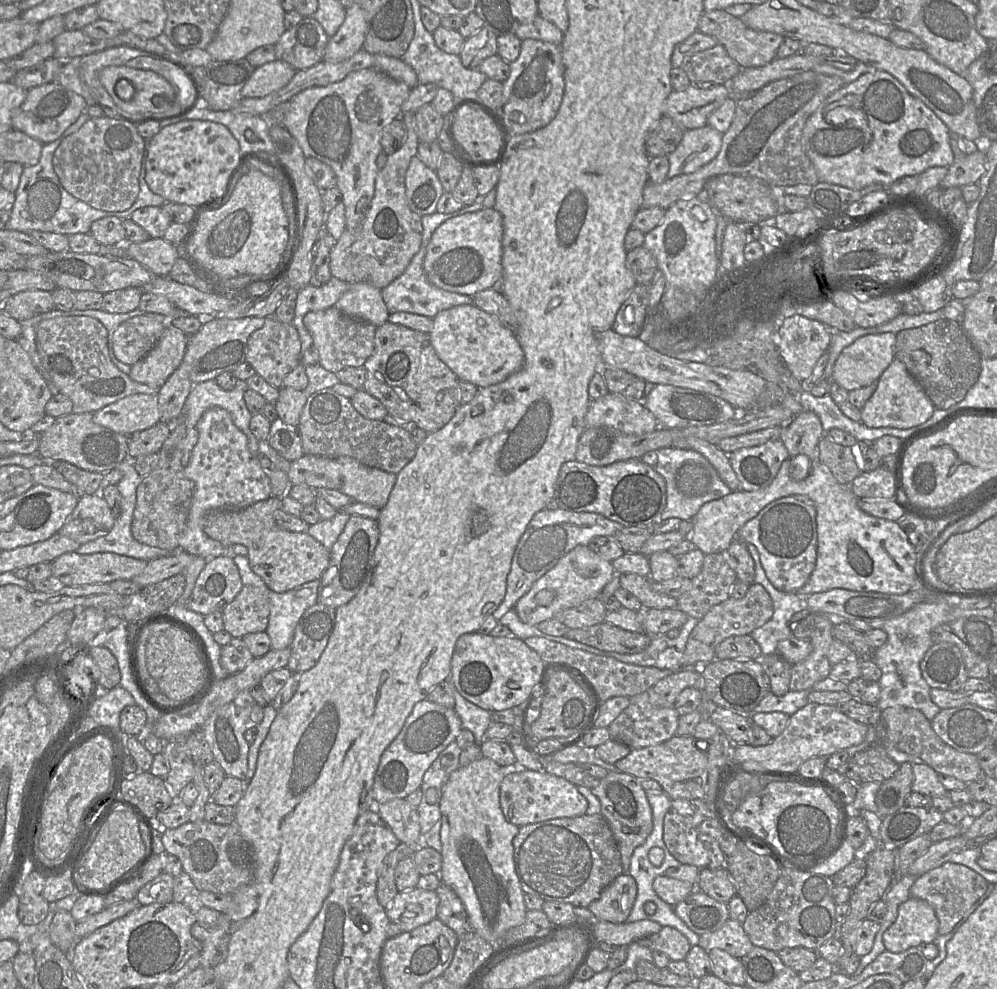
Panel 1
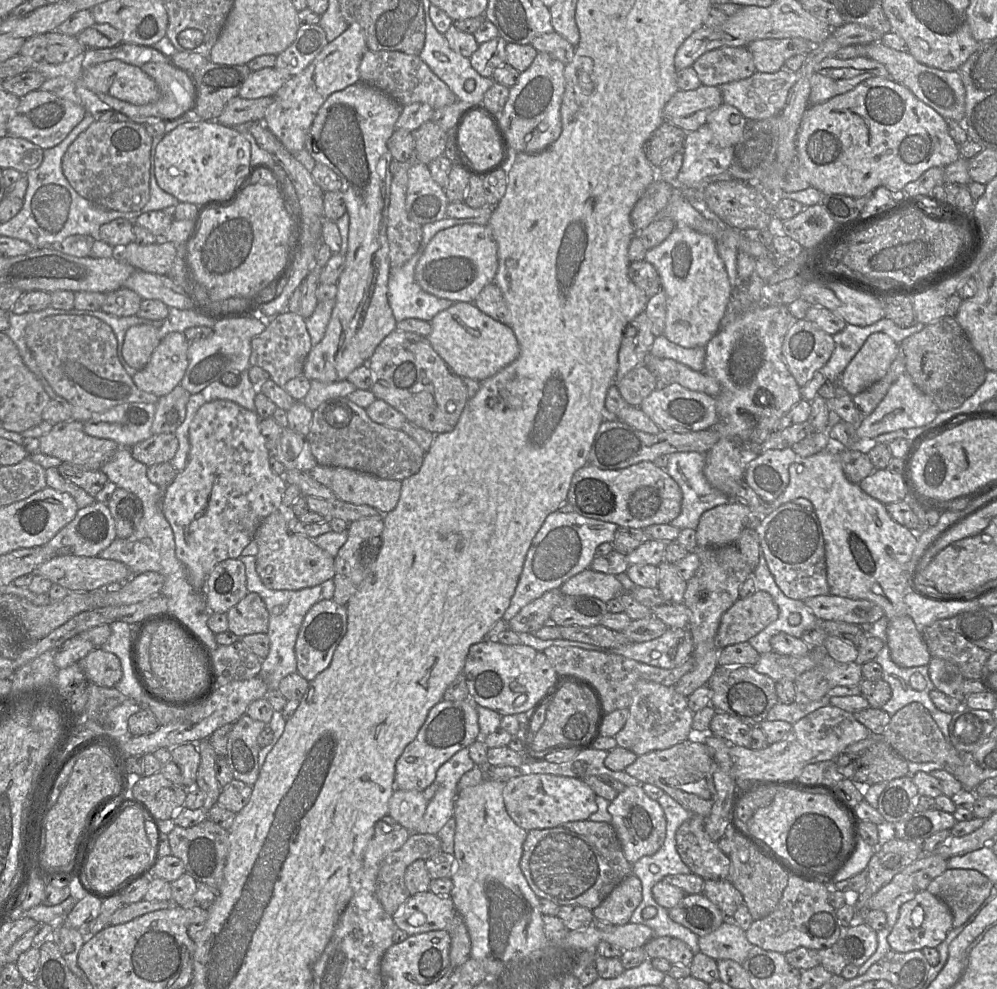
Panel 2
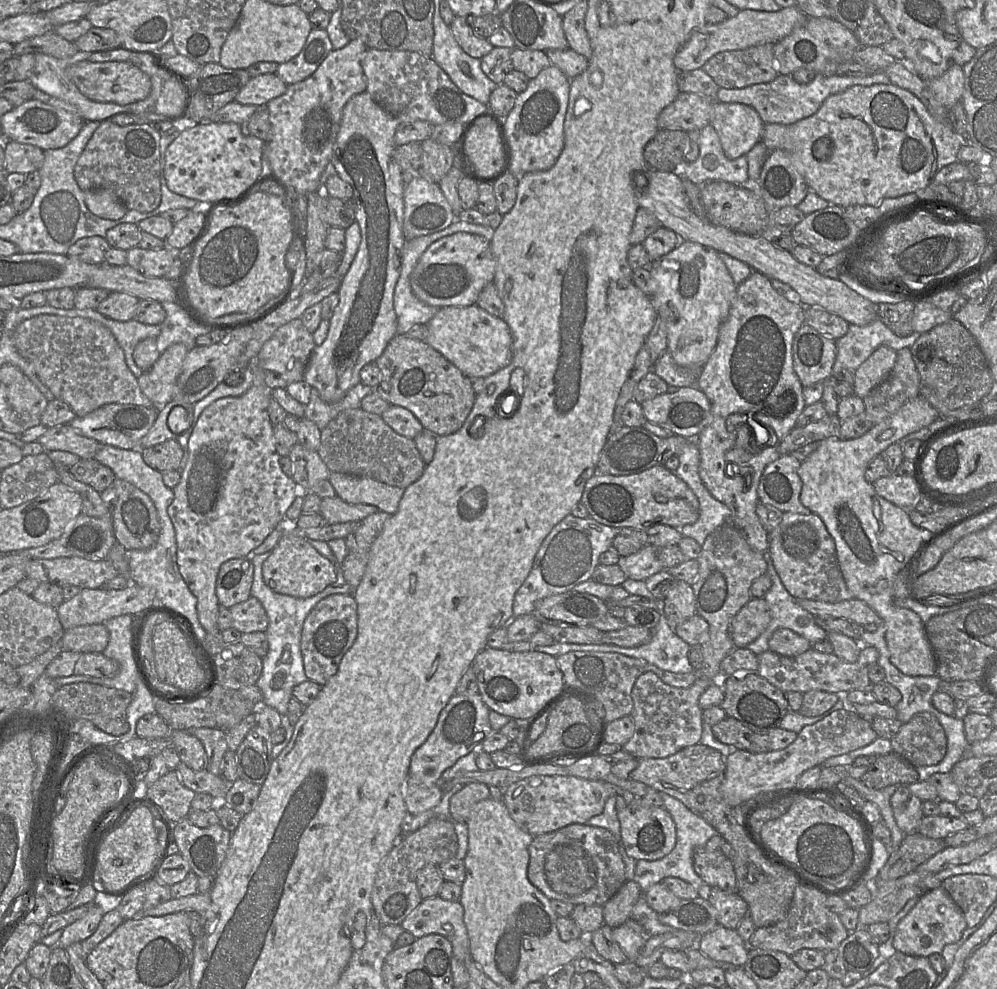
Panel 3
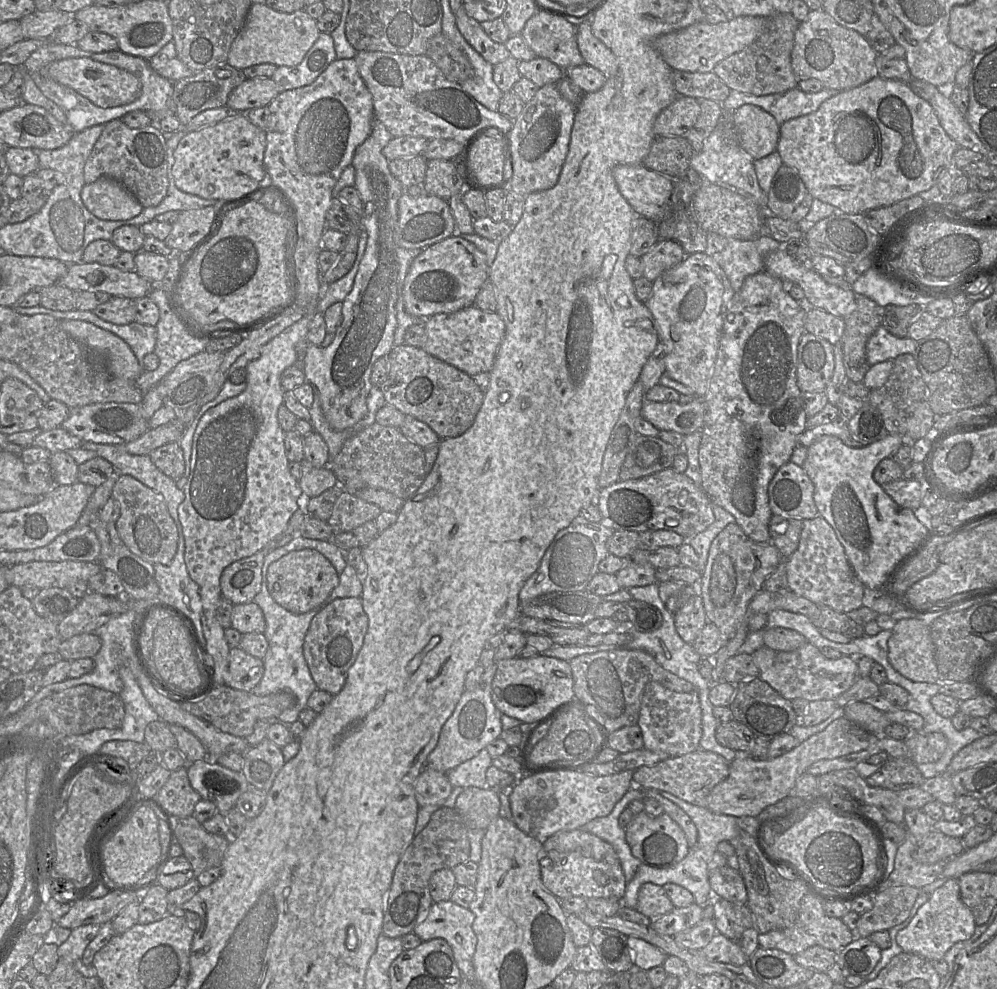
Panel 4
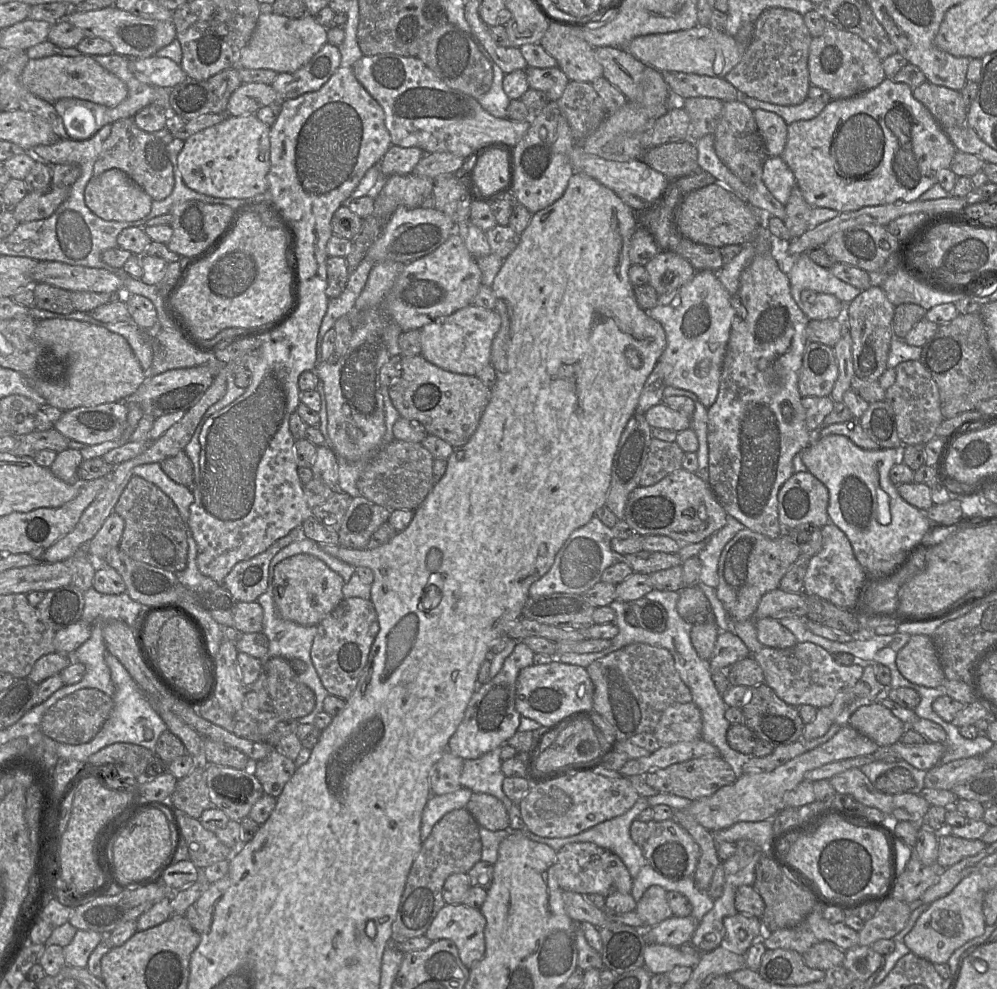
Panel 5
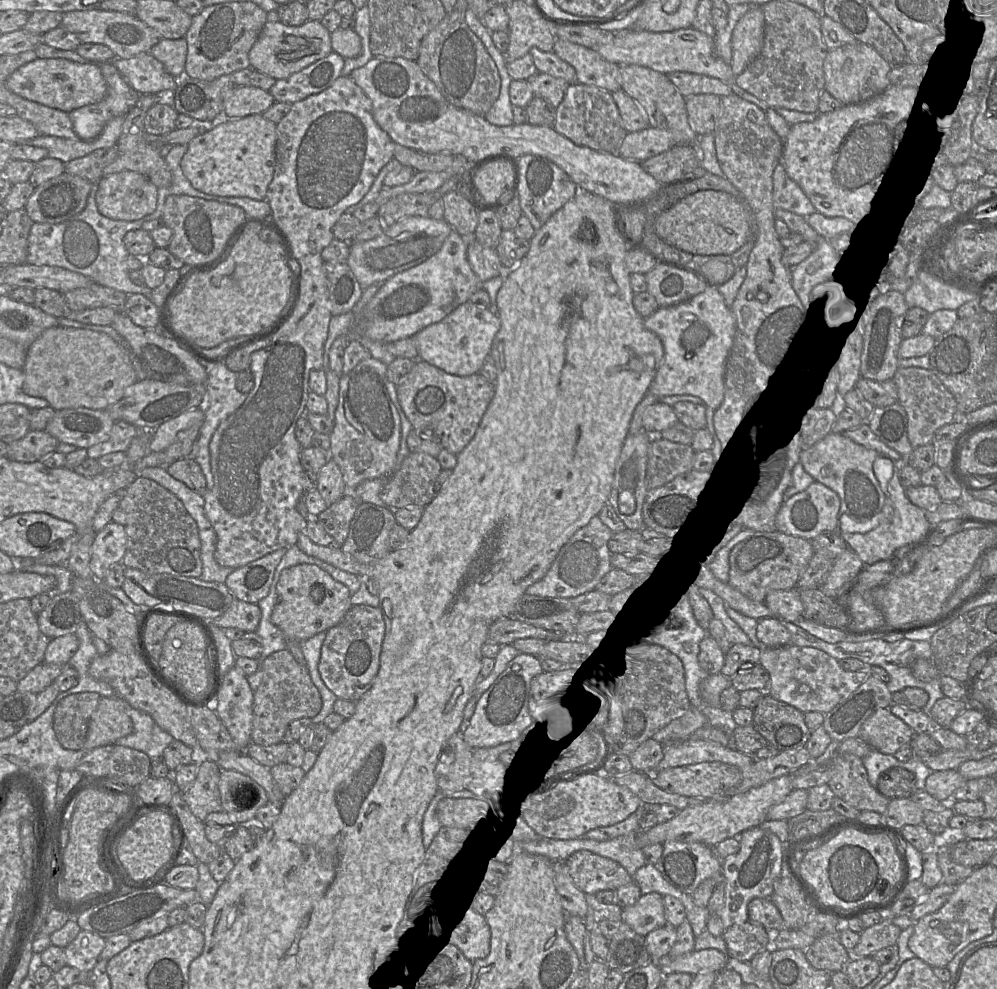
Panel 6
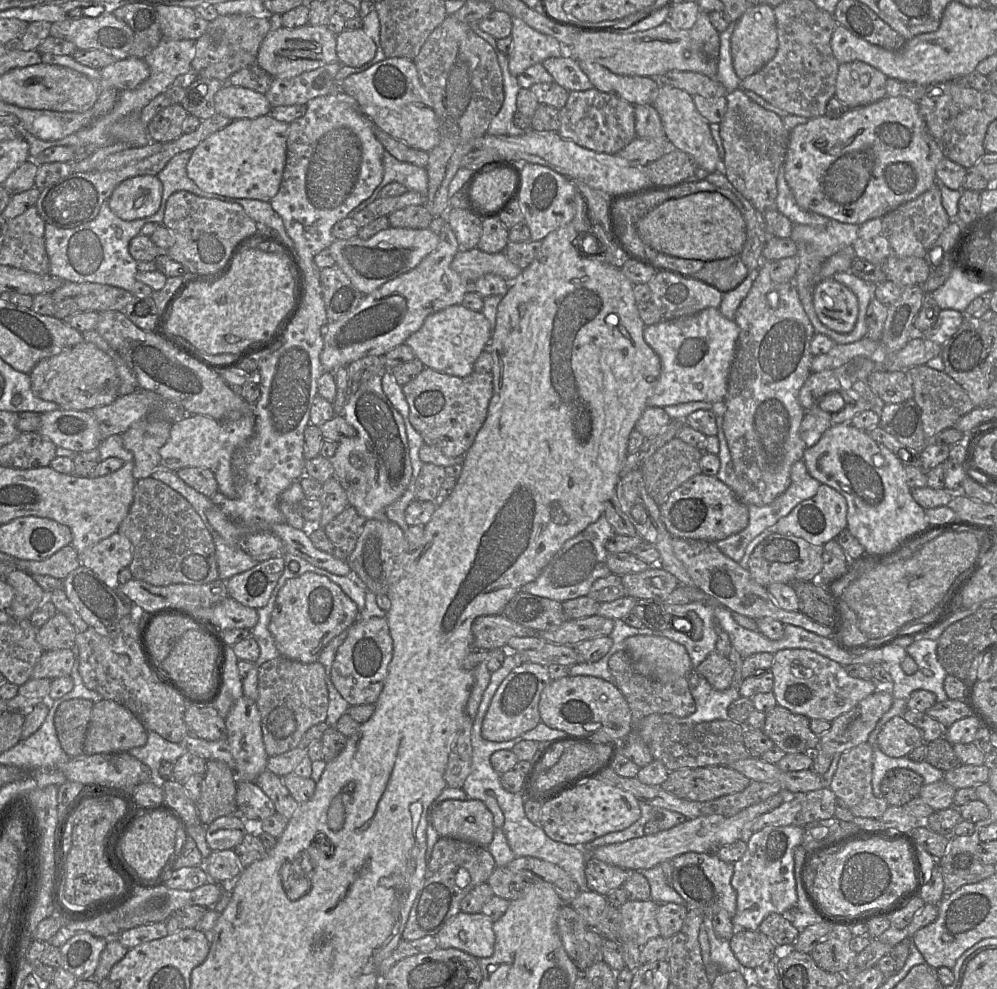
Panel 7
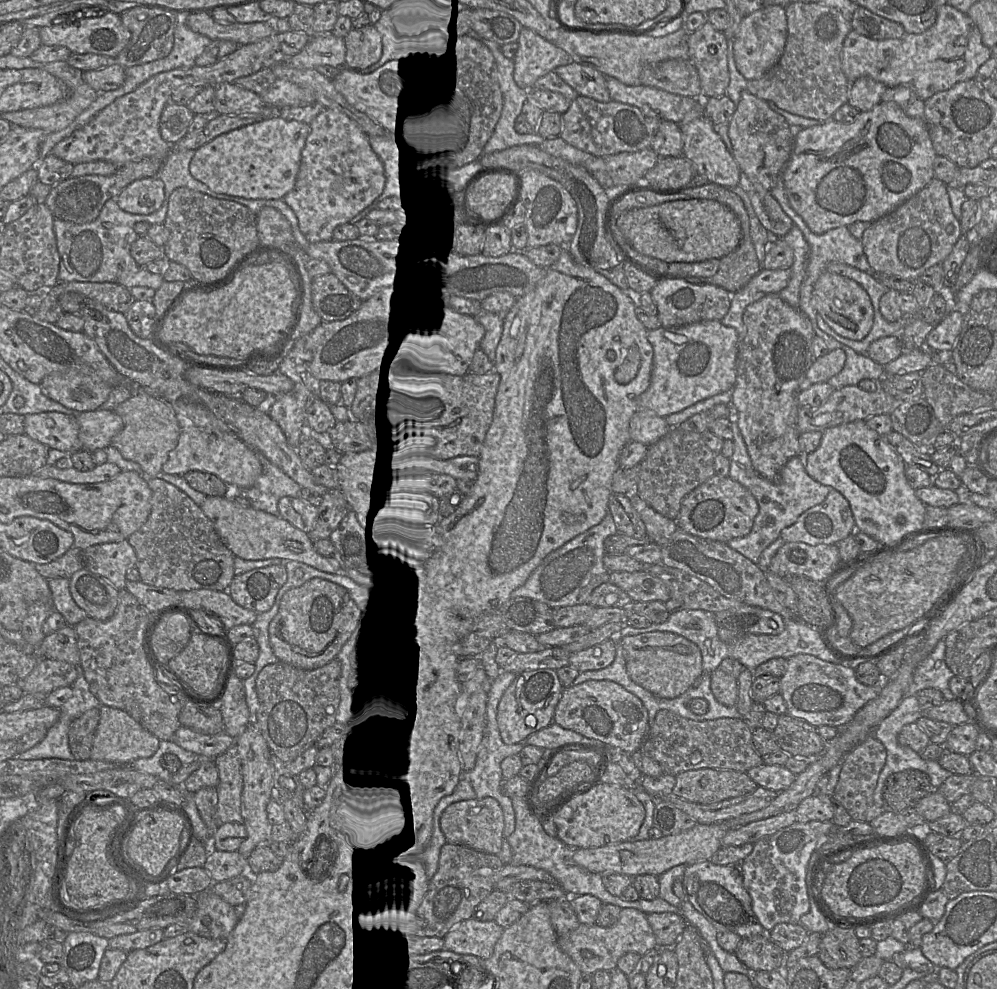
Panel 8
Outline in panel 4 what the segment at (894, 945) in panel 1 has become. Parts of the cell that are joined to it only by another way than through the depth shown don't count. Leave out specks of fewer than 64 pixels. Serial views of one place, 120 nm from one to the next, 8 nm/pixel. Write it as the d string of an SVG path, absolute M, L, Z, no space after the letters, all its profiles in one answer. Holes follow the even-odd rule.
M949 878L929 895L910 923L897 933L896 941L902 952L937 960L942 959L956 942L971 938L975 927L972 911L961 900L958 878Z

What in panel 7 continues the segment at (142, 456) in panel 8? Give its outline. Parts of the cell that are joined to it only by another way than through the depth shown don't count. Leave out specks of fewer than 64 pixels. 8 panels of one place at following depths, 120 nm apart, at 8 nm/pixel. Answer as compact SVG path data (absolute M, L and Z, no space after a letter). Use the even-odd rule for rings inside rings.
M144 419L122 434L124 447L134 455L132 475L136 480L148 478L161 462L160 448L170 437L171 422Z

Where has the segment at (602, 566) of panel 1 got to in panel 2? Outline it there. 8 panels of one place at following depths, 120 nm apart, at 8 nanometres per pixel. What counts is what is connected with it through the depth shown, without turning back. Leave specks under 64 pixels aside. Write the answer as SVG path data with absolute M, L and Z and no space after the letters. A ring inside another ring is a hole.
M559 589L546 592L541 597L525 605L509 622L508 629L516 633L535 633L550 622L552 610L558 606L565 595Z

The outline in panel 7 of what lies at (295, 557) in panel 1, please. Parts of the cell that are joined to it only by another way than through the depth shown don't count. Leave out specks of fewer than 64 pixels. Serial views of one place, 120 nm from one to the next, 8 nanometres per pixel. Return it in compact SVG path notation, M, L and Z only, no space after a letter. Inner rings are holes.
M306 572L288 579L280 589L269 630L280 655L304 664L318 662L321 651L359 617L353 600L328 577Z

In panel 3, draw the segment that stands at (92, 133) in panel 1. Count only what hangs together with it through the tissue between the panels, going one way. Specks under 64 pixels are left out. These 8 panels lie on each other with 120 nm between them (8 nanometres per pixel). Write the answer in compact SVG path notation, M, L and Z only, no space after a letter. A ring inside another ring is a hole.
M111 120L102 121L75 165L78 186L82 191L111 190L128 210L155 210L162 198L160 139L161 134L148 123L119 126Z

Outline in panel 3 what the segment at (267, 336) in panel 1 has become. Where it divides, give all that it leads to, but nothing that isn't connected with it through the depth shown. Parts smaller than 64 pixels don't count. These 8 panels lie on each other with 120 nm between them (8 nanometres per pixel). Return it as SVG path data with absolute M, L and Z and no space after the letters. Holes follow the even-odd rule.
M297 318L279 327L255 360L259 367L279 373L290 384L304 379L315 346L312 334Z

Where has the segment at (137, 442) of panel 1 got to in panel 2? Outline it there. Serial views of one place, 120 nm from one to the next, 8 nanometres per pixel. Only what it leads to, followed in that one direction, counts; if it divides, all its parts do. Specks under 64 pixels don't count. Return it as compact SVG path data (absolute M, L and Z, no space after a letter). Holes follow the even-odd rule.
M174 433L153 434L130 448L133 457L148 467L171 462L179 447Z

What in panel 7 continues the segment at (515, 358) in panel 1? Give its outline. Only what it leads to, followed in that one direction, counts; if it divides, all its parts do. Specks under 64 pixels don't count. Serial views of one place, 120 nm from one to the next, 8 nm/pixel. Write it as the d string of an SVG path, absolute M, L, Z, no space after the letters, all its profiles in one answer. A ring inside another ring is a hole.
M462 304L452 305L429 315L421 328L411 334L405 343L413 350L415 357L425 367L456 377L466 377L474 372L474 363L486 349L491 338L491 326L482 312L465 308Z

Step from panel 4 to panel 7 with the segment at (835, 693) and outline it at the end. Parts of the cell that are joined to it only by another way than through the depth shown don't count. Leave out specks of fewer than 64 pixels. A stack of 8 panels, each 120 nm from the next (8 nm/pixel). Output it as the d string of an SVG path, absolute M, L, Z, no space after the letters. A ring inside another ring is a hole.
M782 649L773 656L770 671L774 676L772 693L777 704L809 719L831 722L880 688L872 679L850 676L842 665L812 650Z

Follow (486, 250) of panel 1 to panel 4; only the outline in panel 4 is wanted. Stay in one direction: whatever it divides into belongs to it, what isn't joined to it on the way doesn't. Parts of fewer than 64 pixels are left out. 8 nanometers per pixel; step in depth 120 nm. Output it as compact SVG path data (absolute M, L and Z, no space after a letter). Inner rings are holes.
M450 236L424 248L413 260L404 281L403 300L407 313L425 320L474 305L481 287L489 281L486 256L461 236Z

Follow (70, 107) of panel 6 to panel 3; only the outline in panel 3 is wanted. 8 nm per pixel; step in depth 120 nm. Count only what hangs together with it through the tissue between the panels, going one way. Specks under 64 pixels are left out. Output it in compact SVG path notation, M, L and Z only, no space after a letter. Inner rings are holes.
M83 60L66 68L67 77L88 99L96 102L127 105L144 100L151 91L150 77L130 62L91 62Z

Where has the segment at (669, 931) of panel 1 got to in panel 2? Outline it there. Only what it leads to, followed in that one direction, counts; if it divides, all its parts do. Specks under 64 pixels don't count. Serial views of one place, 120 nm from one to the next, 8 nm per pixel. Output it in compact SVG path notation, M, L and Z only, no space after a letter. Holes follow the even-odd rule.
M668 936L653 937L642 948L647 958L664 958L671 965L689 967L694 955L683 941Z

